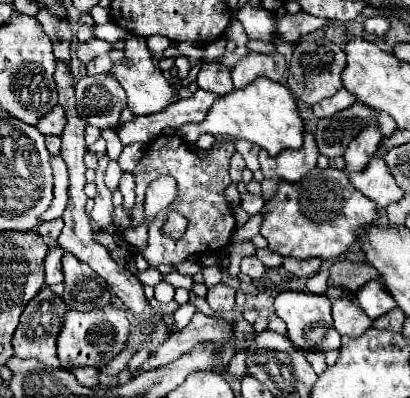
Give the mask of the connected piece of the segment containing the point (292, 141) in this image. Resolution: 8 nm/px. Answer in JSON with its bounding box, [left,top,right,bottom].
[177,77,303,157]

